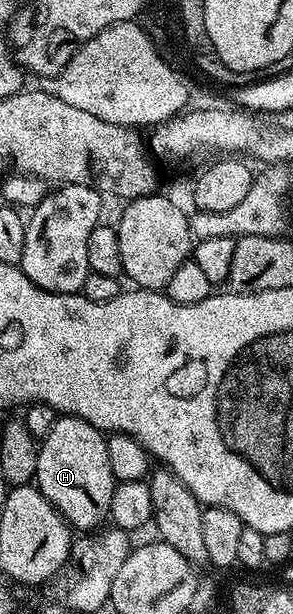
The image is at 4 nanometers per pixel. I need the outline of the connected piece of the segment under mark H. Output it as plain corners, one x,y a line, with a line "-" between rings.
60,415
53,422
53,430
49,430
49,434
42,437
39,444
34,483
37,485
39,492
45,494
45,498
62,514
63,519
67,521
72,529
98,529
100,527
98,524
102,520
106,521
111,515
113,490
117,483
113,470
109,470
107,436
81,418

